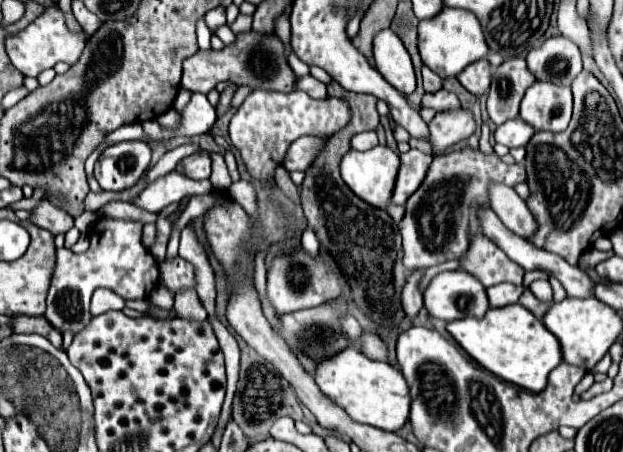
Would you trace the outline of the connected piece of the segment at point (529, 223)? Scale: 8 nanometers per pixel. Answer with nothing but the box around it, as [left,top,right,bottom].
[489,184,537,238]

